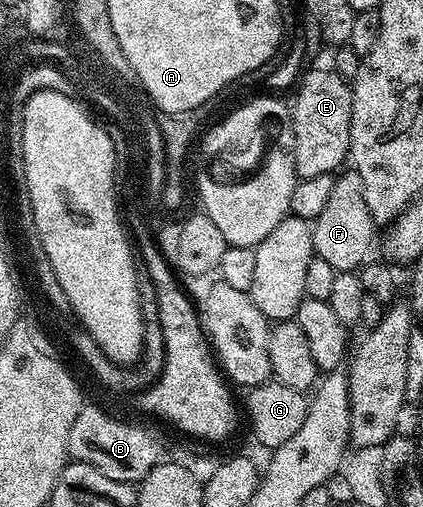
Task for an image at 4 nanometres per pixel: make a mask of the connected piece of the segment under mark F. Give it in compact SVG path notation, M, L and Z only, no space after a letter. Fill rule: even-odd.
M345 168L333 179L331 197L319 216L312 219L313 253L316 257L327 260L331 268L339 272L353 272L366 265L370 257L369 249L373 246L373 230L375 223L367 208L367 200L363 197L363 179L359 172Z

